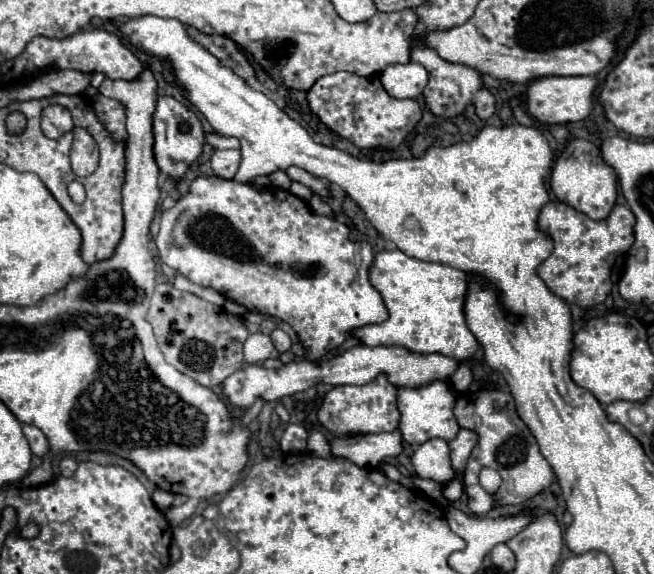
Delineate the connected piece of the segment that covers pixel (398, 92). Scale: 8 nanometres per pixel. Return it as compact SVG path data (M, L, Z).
M390 64L382 74L380 82L392 98L418 98L428 84L428 72L420 64Z

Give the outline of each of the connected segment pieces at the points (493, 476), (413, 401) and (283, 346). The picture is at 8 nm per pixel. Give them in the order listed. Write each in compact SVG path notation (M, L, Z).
M482 468L480 470L480 486L488 492L488 494L496 494L498 488L502 484L502 478L498 476L498 472L494 472L492 468Z
M434 380L426 386L420 386L420 388L400 388L400 392L398 392L398 410L402 414L400 432L402 432L404 442L424 444L430 438L444 438L446 442L452 440L458 434L458 428L460 428L456 418L454 418L454 402L456 402L456 396L452 394L452 390L448 388L448 382L444 382L444 380Z
M276 328L276 330L270 334L270 338L272 338L272 342L274 342L274 346L276 346L276 350L278 350L280 354L288 352L290 346L292 346L290 336L288 336L284 330L280 330L280 328Z

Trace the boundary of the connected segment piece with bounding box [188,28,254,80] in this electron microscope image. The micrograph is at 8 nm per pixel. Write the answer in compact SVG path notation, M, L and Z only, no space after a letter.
M188 28L190 36L194 40L198 40L208 52L212 52L222 64L230 66L236 74L240 74L244 80L248 80L250 76L254 76L254 70L250 68L246 56L238 50L238 46L226 38L226 36L208 36L208 34L200 34L198 30L194 28Z

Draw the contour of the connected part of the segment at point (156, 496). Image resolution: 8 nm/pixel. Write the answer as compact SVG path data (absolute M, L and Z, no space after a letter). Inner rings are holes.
M154 490L152 500L154 500L154 504L156 504L162 512L166 512L166 510L170 508L172 500L174 500L174 494L170 494L170 492L162 492L162 490Z

